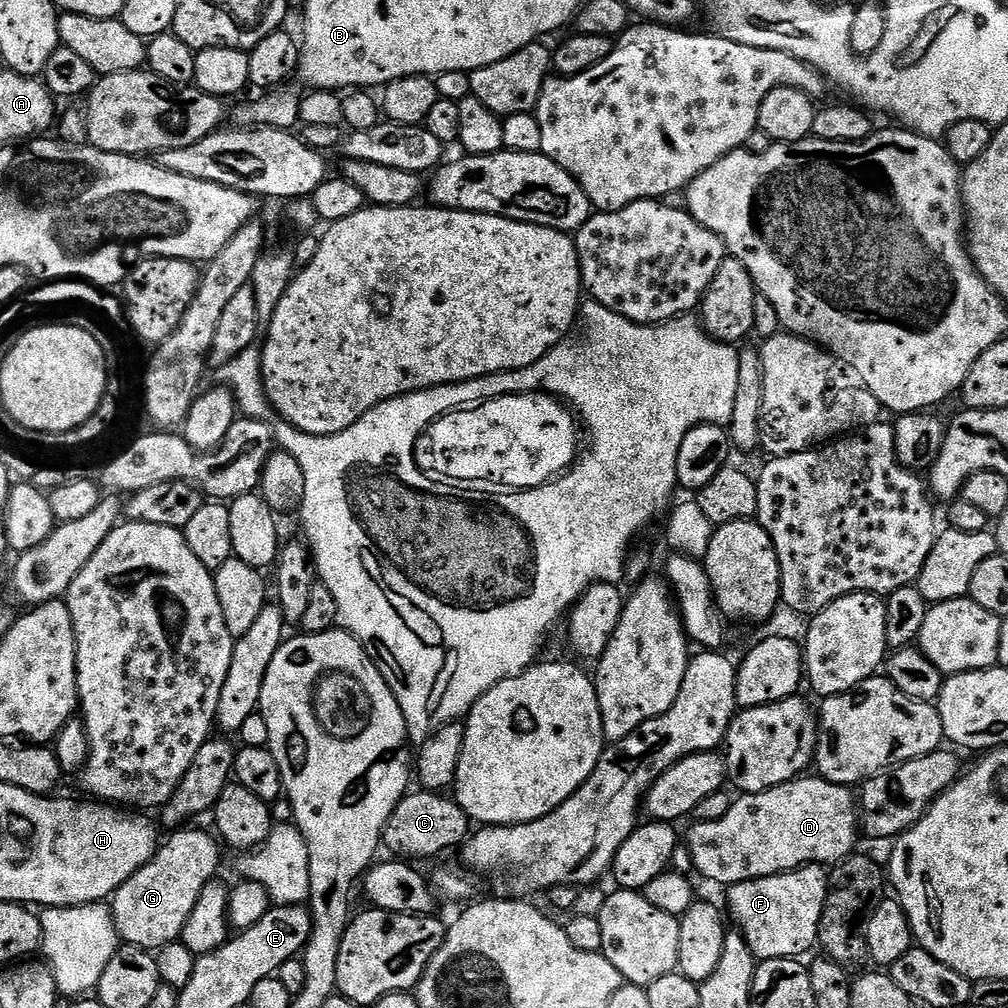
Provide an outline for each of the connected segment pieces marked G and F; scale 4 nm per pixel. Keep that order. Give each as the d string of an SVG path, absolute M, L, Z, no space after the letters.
M176 830L171 833L168 841L161 843L156 852L135 872L126 883L121 886L111 897L110 907L112 910L112 920L116 923L116 935L124 944L133 944L135 948L146 948L155 950L175 944L183 937L184 923L186 918L194 910L198 902L198 894L212 880L217 879L220 868L220 848L215 835L207 836L204 832L184 832L188 830Z
M806 864L803 868L795 868L793 872L779 872L777 876L767 876L766 878L758 878L757 880L747 880L746 882L738 882L737 884L731 885L727 889L728 892L728 908L726 907L727 915L732 920L735 927L744 936L744 941L750 946L753 956L756 957L757 961L762 960L786 960L789 958L800 958L803 957L803 952L808 952L817 943L820 934L820 919L822 918L822 910L824 909L824 903L828 897L828 872L825 871L821 865L818 864Z

